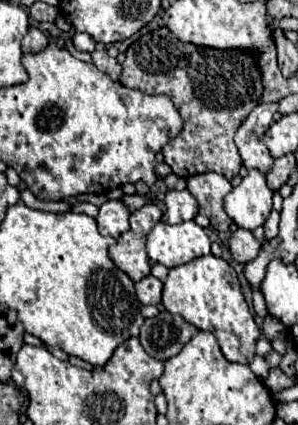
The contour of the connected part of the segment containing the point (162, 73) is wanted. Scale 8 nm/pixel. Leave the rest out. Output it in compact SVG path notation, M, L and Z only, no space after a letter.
M156 28L126 50L120 82L152 96L164 94L178 108L184 126L164 148L164 162L180 178L204 172L218 172L232 180L242 158L234 144L234 134L242 120L262 100L262 74L250 50L216 50L180 42L168 28Z

